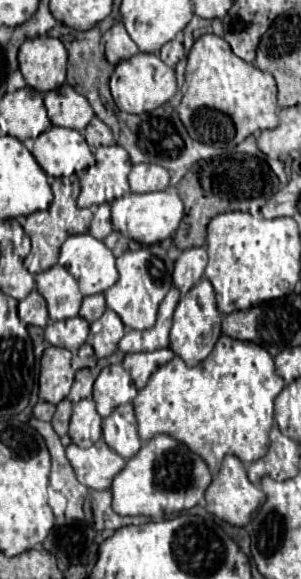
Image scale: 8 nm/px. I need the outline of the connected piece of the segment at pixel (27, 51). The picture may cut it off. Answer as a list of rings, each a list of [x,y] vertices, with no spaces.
[[[37,36],[25,40],[19,50],[19,70],[27,86],[37,92],[49,92],[65,82],[67,50],[59,38]]]

